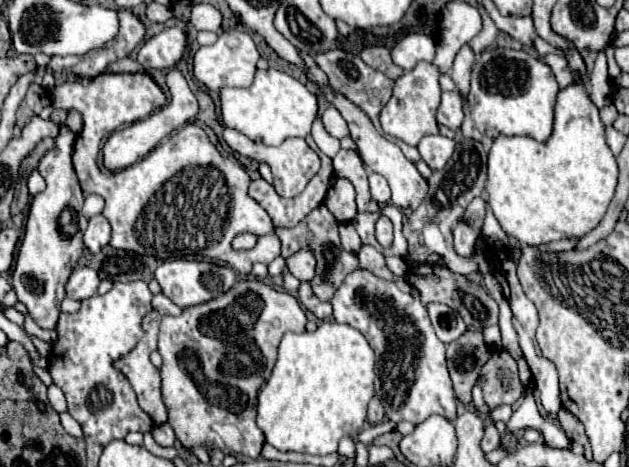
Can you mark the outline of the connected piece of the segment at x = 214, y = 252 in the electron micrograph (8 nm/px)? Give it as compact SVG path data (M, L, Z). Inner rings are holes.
M121 73L121 75L97 75L95 79L89 79L89 81L73 81L73 83L63 83L61 87L57 87L53 93L51 93L51 99L53 99L53 107L59 107L59 109L77 109L81 115L83 115L83 131L77 135L77 141L75 141L75 151L73 151L73 165L75 165L75 171L77 171L77 177L79 177L79 183L81 183L81 189L85 195L89 193L97 193L105 199L105 209L103 209L103 217L111 223L111 229L113 229L113 235L111 235L111 241L109 245L115 247L115 249L125 249L125 251L133 251L133 253L139 253L139 255L151 255L151 257L157 257L161 261L167 261L167 259L197 259L197 261L207 261L207 259L213 259L213 261L223 261L227 263L229 267L233 267L237 273L249 273L251 271L251 265L261 261L261 263L271 263L277 255L279 255L279 239L277 235L273 233L273 223L271 223L271 217L267 215L267 211L255 201L249 197L247 189L249 189L249 175L247 171L243 169L241 163L233 161L233 159L227 159L223 157L217 147L209 141L207 133L199 127L199 125L183 125L181 129L177 129L175 133L169 135L167 141L159 143L151 153L147 153L141 161L125 167L125 169L119 169L119 171L107 171L101 167L99 163L99 151L101 151L101 145L103 141L117 129L117 127L123 127L127 121L139 121L139 119L145 119L153 113L153 109L157 107L163 107L165 105L165 93L161 91L161 87L147 75L147 73ZM237 233L255 233L259 237L257 245L249 251L233 251L231 249L231 239L237 235Z

